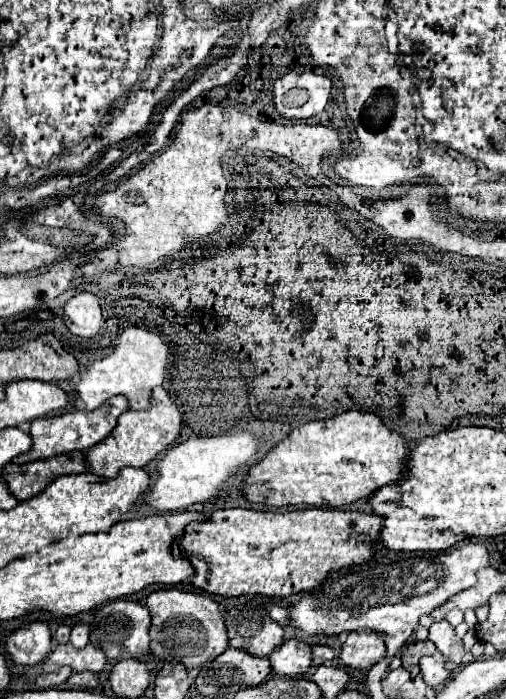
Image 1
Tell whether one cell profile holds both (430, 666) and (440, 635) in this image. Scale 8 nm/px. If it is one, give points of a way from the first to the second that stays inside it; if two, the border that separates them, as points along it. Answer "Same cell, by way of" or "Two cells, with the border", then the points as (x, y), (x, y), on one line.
Two cells, with the border (436, 650), (439, 650), (442, 653), (442, 656), (446, 661), (446, 669), (448, 669), (448, 671), (452, 671), (453, 674)

